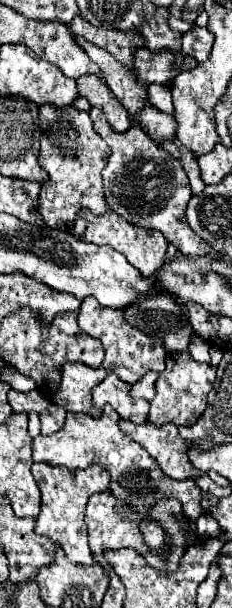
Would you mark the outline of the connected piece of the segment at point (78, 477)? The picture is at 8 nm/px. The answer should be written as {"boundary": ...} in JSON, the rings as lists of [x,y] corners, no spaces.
{"boundary":[[[33,463],[33,477],[41,489],[41,513],[37,517],[35,533],[49,537],[53,543],[61,545],[71,563],[91,565],[93,555],[87,545],[87,527],[83,521],[85,503],[91,495],[101,493],[109,487],[107,471],[99,465],[71,471],[67,467],[53,467],[49,463]]]}

